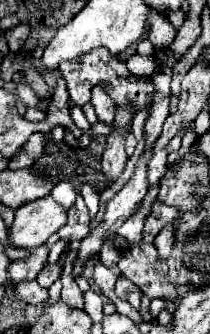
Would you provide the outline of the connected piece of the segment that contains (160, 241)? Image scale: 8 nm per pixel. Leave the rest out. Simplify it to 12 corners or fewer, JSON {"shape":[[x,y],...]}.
{"shape":[[163,227],[155,237],[159,257],[171,255],[175,233],[171,227]]}

